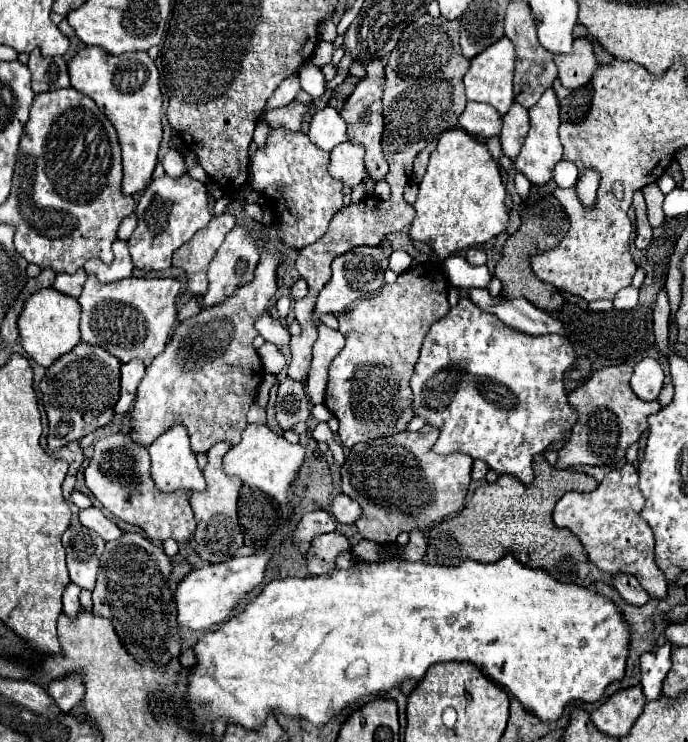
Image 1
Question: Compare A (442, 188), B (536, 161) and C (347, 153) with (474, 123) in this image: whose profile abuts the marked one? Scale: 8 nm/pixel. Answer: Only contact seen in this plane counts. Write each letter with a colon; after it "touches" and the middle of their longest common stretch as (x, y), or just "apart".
A: touches (471, 135)
B: apart
C: apart

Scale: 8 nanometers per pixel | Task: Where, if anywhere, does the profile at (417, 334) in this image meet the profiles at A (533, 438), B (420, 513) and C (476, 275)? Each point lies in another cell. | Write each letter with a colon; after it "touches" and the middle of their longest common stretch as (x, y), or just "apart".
A: touches (418, 359)
B: touches (375, 439)
C: touches (445, 274)

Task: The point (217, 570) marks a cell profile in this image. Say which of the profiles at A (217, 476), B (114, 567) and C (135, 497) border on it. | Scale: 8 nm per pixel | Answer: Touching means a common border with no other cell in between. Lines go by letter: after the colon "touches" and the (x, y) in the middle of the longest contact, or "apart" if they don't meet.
A: touches (220, 562)
B: touches (175, 609)
C: apart

